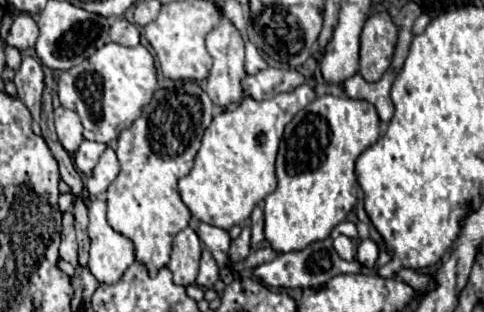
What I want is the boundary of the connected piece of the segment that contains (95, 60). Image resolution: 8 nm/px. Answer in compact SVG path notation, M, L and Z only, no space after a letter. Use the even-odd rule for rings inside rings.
M108 43L80 65L62 71L58 79L58 99L62 107L68 107L80 115L84 139L114 145L120 131L128 129L128 125L132 125L132 121L148 105L156 87L154 57L146 47L122 47L118 43Z

